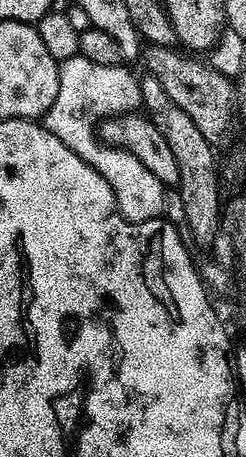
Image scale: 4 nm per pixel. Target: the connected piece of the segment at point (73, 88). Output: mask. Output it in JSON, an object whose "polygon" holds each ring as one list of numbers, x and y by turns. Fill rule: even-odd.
{"polygon":[[79,56,59,63,58,96,54,96,54,104,44,115,43,125,47,126,54,136,66,136,66,130,68,130,68,138,72,138,74,142,72,146,76,148,76,153,96,143,98,138,95,130,105,119,115,119,119,115,141,109,140,84,137,75,132,75,126,66,124,64,102,66]]}

